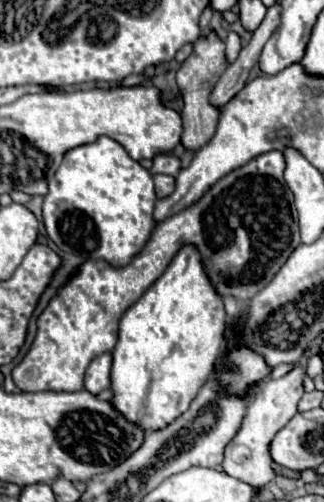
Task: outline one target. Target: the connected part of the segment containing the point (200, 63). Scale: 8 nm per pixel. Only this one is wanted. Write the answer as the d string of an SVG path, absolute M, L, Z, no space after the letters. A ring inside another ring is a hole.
M211 31L193 43L193 53L181 63L181 69L177 71L177 85L183 91L183 103L185 103L181 143L191 151L197 151L201 145L205 145L205 141L209 141L209 137L213 137L213 129L217 127L219 109L213 109L209 105L209 93L213 85L217 83L217 79L221 77L225 67L227 67L225 43L219 39L215 31Z

